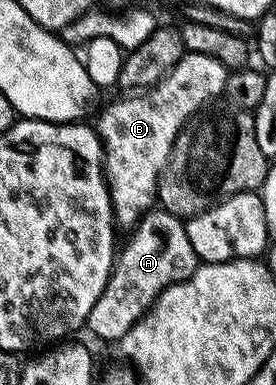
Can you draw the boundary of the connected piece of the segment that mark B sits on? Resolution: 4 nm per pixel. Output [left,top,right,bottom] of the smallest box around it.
[96,52,227,228]

